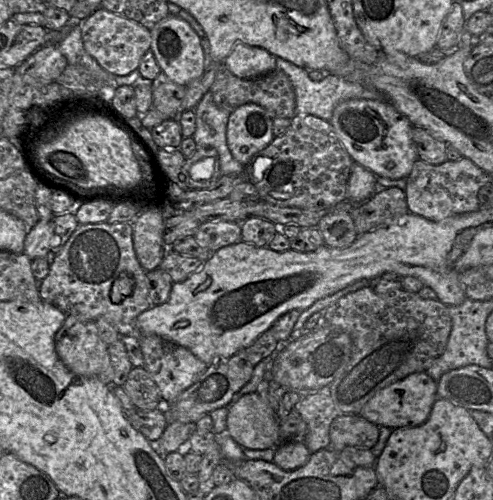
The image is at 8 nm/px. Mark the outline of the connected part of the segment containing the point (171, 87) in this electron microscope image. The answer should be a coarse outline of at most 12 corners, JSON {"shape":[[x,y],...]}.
{"shape":[[163,72],[151,82],[153,107],[178,119],[187,86]]}

